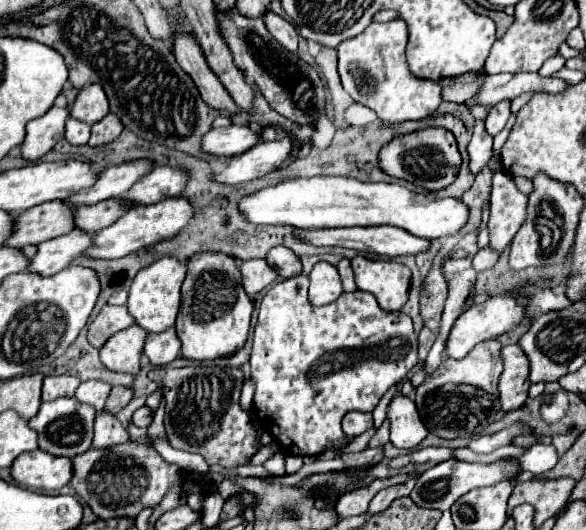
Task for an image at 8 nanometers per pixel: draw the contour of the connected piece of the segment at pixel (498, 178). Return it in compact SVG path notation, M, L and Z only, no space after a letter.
M492 150L489 165L494 166L497 173L493 175L491 189L491 217L489 217L489 237L493 249L499 253L509 245L511 237L525 223L525 207L527 195L523 195L515 183L503 173L499 156Z

